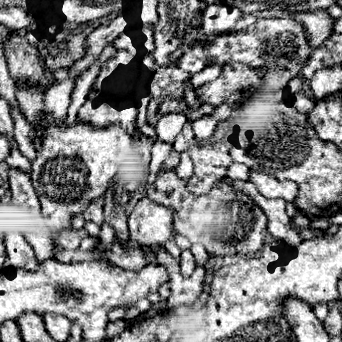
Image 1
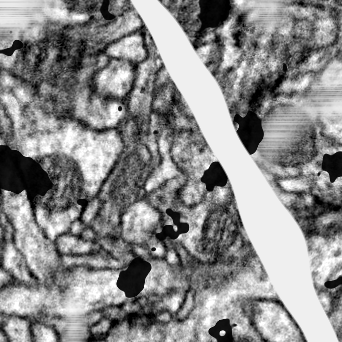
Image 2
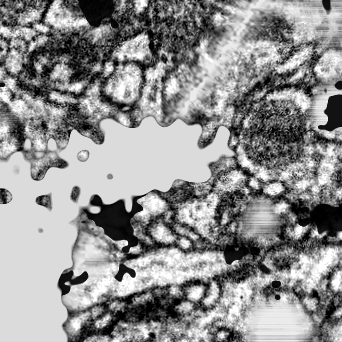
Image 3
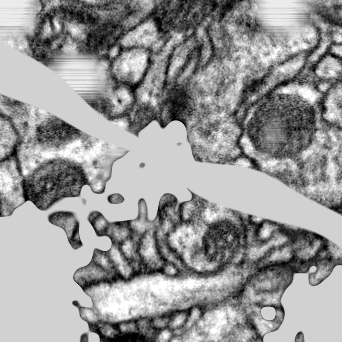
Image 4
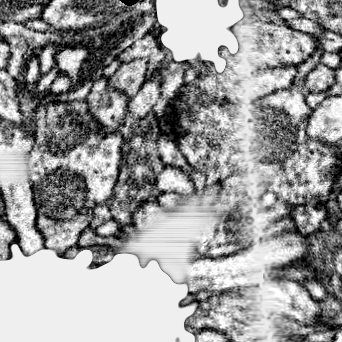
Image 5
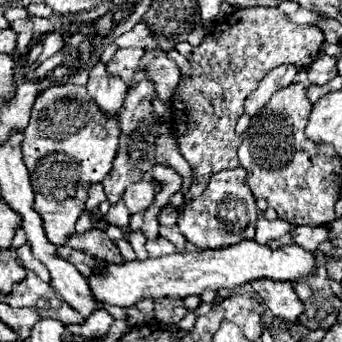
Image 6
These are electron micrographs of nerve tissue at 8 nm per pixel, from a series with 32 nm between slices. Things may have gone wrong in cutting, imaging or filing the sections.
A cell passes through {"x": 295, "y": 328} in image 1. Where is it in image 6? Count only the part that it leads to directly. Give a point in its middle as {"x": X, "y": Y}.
{"x": 279, "y": 296}

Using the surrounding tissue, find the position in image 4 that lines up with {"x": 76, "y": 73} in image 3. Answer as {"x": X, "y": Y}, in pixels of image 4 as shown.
{"x": 84, "y": 49}

